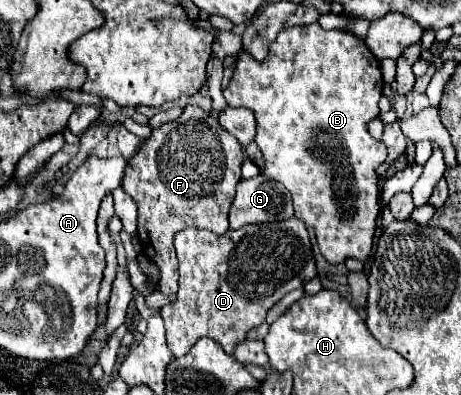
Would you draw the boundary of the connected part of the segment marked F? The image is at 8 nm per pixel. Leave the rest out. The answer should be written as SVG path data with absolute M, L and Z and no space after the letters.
M188 105L184 115L176 121L164 123L154 129L152 135L142 143L142 149L128 161L122 189L134 199L138 207L138 237L148 259L152 259L160 269L160 291L174 295L178 291L178 259L174 251L174 235L184 227L202 227L214 233L228 231L228 209L236 195L236 185L240 181L240 167L244 161L244 151L240 143L230 135L212 113L200 107Z

